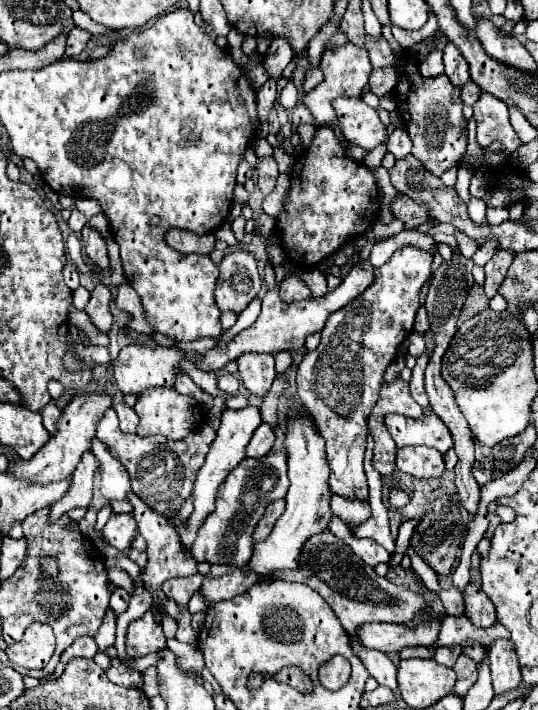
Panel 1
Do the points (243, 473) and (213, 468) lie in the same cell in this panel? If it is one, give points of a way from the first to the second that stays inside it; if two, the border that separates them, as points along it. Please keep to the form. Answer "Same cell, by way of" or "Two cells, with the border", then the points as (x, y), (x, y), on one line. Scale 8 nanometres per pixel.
Two cells, with the border (191, 545), (194, 543), (198, 528), (204, 523), (206, 516), (214, 511), (218, 488), (226, 480), (228, 474), (245, 457)

